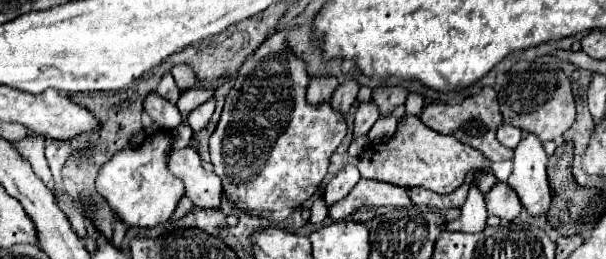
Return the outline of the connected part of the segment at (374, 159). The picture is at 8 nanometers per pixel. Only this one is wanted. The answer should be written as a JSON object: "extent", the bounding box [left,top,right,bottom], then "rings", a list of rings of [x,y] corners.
{"extent":[359,114,491,194],"rings":[[[407,114],[395,134],[389,140],[383,140],[379,144],[371,144],[365,154],[359,156],[359,172],[363,178],[389,182],[395,186],[411,188],[411,186],[423,186],[437,194],[449,194],[455,188],[461,186],[465,174],[473,168],[487,170],[491,166],[489,160],[481,156],[481,152],[473,150],[471,146],[465,146],[457,142],[453,136],[437,134],[435,130],[427,128],[419,116]]]}

